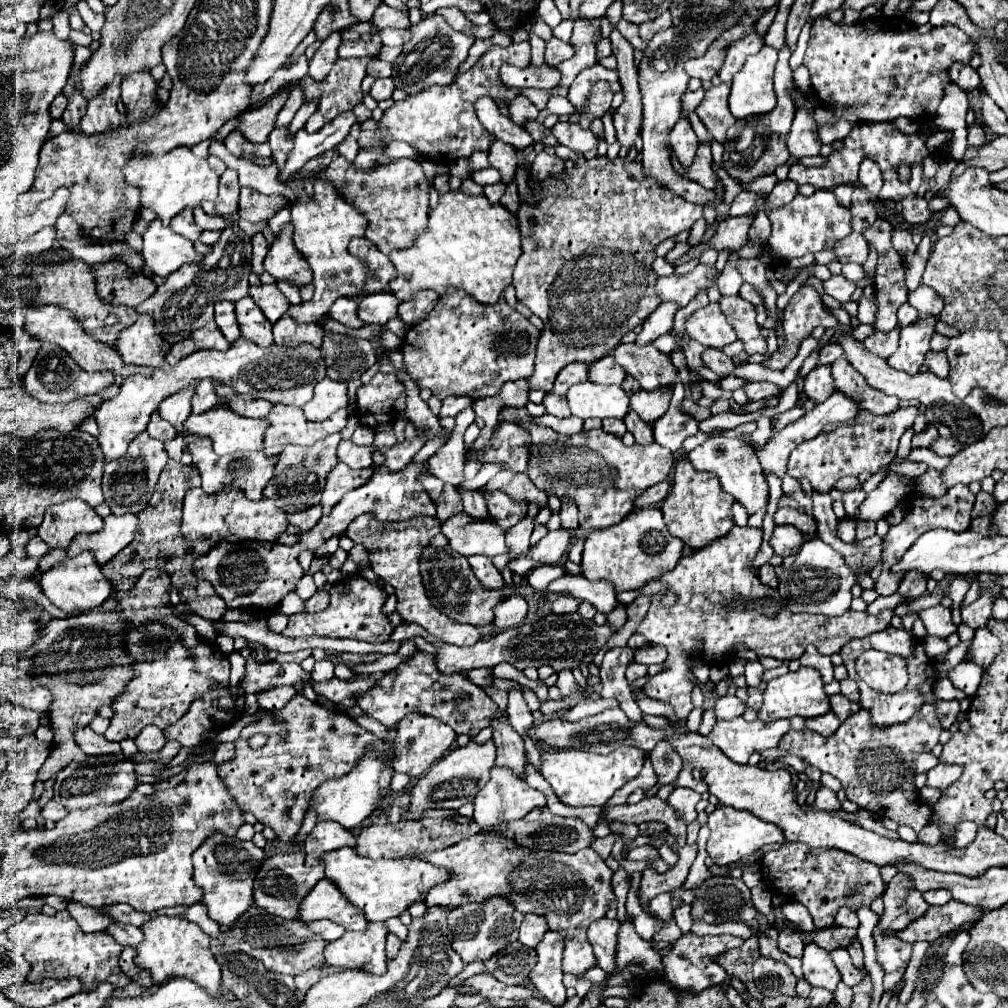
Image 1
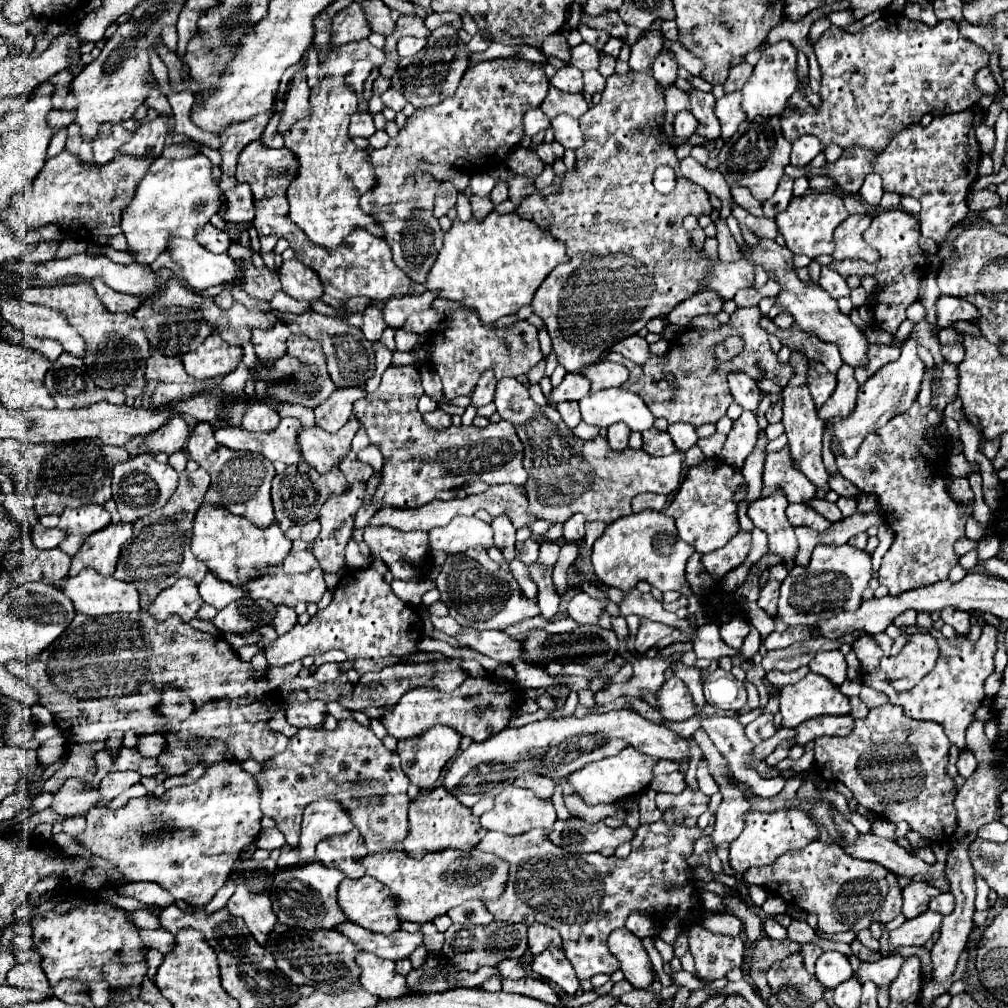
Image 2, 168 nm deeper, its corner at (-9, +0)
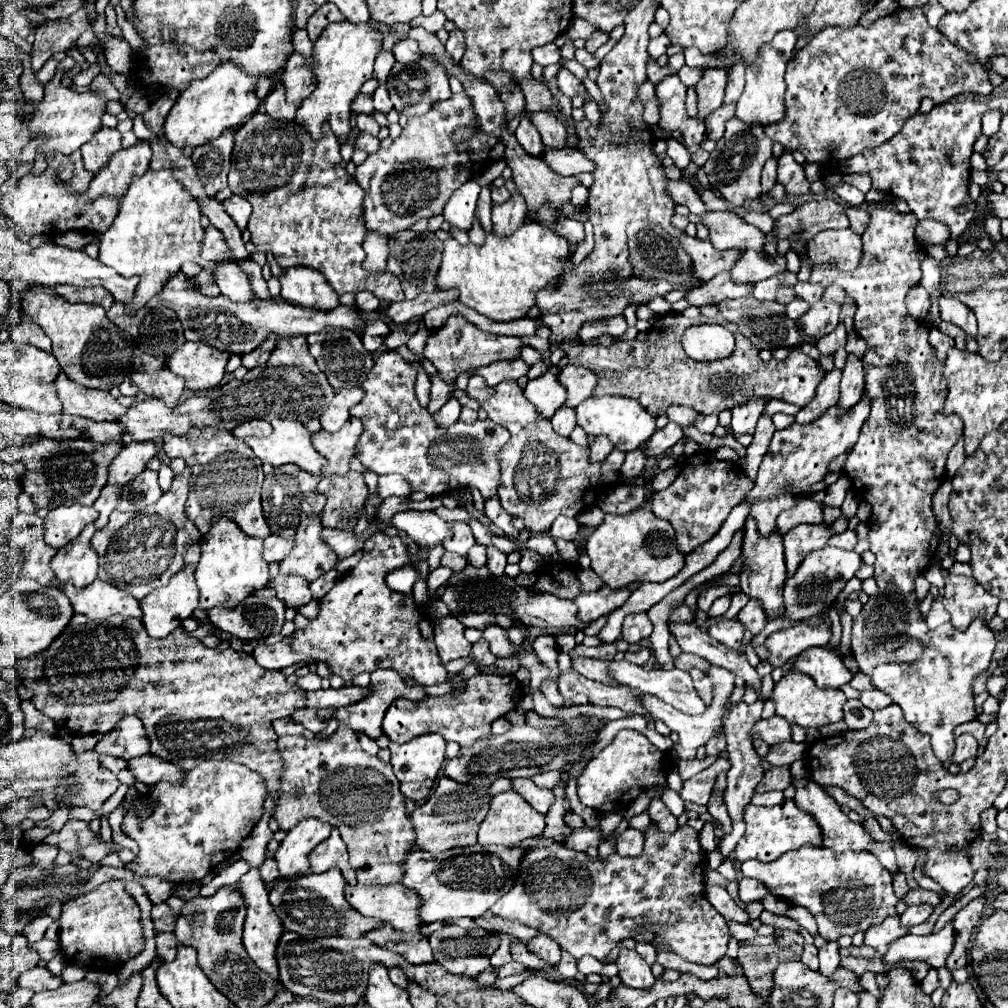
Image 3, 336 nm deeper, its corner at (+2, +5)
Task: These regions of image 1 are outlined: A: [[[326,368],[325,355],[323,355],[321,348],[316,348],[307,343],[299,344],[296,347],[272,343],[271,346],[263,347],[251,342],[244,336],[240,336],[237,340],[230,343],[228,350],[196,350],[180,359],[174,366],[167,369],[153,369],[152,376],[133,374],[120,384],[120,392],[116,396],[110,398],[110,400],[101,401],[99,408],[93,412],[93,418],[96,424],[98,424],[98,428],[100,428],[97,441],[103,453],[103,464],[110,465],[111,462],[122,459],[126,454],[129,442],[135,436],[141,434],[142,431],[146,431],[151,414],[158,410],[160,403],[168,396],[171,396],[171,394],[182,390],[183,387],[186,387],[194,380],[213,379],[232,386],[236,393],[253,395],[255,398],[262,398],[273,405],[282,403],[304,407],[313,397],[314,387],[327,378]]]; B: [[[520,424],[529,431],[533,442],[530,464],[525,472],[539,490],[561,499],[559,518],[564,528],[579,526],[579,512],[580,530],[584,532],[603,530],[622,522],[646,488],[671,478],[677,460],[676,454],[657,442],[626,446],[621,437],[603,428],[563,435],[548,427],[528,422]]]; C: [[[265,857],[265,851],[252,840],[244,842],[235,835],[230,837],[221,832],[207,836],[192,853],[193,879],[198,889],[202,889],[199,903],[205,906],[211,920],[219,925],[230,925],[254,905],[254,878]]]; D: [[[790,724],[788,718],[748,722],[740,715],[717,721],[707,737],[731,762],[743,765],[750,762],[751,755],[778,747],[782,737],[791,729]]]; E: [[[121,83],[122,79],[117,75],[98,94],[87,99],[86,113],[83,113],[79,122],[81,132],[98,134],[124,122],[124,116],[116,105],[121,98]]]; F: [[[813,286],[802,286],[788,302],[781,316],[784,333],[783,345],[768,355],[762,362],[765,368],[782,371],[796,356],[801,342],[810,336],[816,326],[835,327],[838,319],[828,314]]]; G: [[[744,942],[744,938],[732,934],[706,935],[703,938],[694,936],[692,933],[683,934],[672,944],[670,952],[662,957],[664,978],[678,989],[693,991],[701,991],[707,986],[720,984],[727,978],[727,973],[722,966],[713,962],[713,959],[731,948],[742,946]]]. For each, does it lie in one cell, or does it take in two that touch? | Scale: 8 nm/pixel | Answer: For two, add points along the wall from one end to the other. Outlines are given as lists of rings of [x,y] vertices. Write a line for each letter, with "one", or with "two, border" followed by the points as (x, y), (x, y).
A: one
B: two, border (560, 498), (568, 495), (577, 504), (579, 511)
C: one
D: one
E: one
F: one
G: one

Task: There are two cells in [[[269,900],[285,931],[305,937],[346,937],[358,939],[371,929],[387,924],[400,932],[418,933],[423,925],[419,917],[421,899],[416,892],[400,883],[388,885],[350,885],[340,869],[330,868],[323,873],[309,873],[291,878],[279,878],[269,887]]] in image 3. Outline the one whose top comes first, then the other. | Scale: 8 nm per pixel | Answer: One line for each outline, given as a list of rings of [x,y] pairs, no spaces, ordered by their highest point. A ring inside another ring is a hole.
[[[330,868],[323,873],[309,873],[291,878],[279,878],[269,887],[269,900],[285,931],[305,937],[346,937],[358,939],[383,921],[364,917],[345,899],[347,882],[340,869]]]
[[[400,883],[388,885],[350,885],[345,886],[345,899],[352,909],[372,920],[383,921],[400,932],[418,933],[423,925],[419,917],[421,899],[416,892]]]

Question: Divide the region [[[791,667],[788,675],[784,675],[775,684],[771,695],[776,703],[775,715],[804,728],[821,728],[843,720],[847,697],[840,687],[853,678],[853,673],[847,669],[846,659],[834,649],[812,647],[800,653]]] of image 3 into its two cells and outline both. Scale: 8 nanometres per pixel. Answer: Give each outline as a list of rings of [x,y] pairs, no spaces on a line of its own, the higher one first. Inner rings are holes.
[[[825,646],[805,649],[791,667],[794,672],[809,675],[820,688],[840,689],[853,678],[846,659]]]
[[[792,670],[775,684],[771,697],[776,703],[775,715],[804,728],[821,728],[843,720],[843,707],[847,701],[840,689],[817,687],[809,675]]]

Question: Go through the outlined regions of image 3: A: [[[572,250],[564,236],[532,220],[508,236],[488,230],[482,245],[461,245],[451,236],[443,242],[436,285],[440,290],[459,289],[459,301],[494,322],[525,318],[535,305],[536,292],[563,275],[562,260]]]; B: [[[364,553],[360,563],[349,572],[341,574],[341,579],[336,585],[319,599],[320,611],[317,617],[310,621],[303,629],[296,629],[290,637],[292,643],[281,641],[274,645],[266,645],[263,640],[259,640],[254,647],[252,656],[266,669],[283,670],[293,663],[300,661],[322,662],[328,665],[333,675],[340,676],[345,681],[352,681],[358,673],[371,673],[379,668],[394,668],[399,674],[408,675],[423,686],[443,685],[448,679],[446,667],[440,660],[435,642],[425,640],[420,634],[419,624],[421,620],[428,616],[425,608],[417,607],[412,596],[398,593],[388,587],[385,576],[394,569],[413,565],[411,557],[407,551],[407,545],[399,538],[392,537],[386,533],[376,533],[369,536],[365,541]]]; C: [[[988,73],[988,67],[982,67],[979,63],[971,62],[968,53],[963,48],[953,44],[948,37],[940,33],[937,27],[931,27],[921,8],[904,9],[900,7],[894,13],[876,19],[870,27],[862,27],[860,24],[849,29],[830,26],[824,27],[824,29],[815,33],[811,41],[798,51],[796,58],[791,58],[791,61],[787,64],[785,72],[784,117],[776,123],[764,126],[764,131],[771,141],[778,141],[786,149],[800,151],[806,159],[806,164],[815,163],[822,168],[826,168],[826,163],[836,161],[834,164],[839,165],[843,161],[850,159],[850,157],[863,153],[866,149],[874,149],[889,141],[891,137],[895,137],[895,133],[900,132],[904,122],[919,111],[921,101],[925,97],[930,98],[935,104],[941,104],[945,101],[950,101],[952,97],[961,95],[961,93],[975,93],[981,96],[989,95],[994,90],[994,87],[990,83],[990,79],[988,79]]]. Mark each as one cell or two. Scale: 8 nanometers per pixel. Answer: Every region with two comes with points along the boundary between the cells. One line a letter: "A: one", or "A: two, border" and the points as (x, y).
A: one
B: one
C: one

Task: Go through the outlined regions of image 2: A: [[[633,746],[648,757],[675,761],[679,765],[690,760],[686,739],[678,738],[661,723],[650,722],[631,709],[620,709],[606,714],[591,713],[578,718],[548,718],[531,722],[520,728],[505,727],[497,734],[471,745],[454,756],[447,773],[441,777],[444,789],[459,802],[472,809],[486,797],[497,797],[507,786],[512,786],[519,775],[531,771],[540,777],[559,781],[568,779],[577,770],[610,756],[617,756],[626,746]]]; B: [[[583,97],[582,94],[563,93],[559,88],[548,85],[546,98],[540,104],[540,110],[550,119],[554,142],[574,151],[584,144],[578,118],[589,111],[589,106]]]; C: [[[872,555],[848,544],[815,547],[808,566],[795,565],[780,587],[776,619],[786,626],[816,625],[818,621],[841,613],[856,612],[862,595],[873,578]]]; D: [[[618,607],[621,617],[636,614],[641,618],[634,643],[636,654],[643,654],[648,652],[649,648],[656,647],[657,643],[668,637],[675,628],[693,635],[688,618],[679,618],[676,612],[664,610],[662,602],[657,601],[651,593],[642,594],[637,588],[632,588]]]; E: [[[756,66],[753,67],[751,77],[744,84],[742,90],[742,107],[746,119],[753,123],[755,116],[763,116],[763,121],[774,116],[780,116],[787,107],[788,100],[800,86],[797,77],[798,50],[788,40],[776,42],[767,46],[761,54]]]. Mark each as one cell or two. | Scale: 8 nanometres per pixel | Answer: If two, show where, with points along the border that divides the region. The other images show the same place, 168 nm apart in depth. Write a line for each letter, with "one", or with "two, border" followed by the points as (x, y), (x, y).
A: one
B: two, border (577, 119), (568, 113), (560, 113), (550, 120)
C: one
D: two, border (641, 619), (647, 618), (659, 621), (674, 628)
E: one

